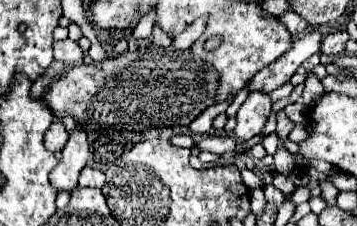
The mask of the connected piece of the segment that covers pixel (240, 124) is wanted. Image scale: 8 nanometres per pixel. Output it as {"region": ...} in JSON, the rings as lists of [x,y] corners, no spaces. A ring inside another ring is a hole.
{"region":[[[253,92],[247,96],[243,106],[237,112],[237,126],[235,126],[235,138],[247,140],[257,134],[261,134],[267,118],[271,112],[271,98],[261,92]]]}

